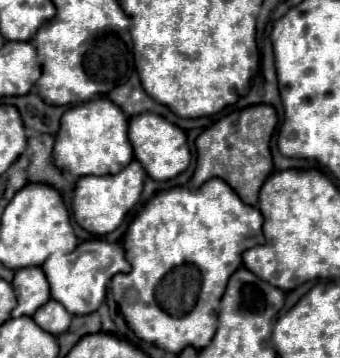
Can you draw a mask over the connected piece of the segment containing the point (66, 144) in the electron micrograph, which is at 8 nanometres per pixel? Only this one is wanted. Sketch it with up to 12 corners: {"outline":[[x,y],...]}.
{"outline":[[108,98],[64,112],[56,168],[116,174],[132,162],[128,116]]}

